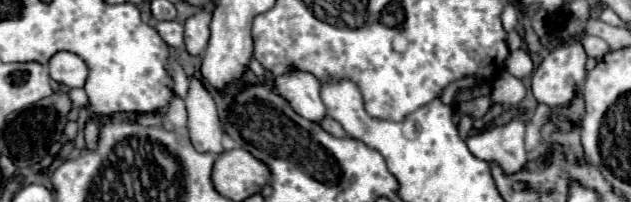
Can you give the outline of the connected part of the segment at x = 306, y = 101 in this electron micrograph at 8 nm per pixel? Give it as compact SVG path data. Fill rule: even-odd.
M289 70L275 76L275 92L283 96L289 106L305 120L319 122L325 116L325 104L319 98L321 82L303 70Z

